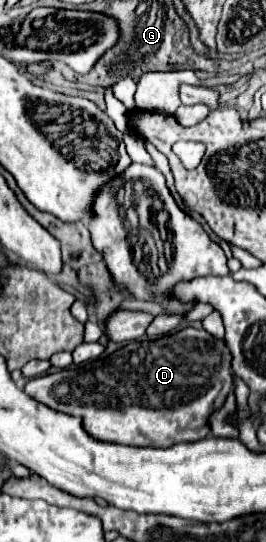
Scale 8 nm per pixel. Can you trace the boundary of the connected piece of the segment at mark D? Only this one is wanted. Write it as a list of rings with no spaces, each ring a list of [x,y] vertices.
[[[184,328],[176,334],[168,334],[156,340],[134,340],[124,348],[96,358],[92,362],[72,366],[60,372],[38,376],[26,382],[24,390],[28,396],[56,408],[58,412],[80,416],[86,432],[98,436],[98,440],[110,440],[130,446],[172,446],[178,442],[202,440],[210,434],[208,418],[216,410],[216,398],[228,382],[228,394],[234,390],[232,354],[224,338],[214,338],[204,328]]]

